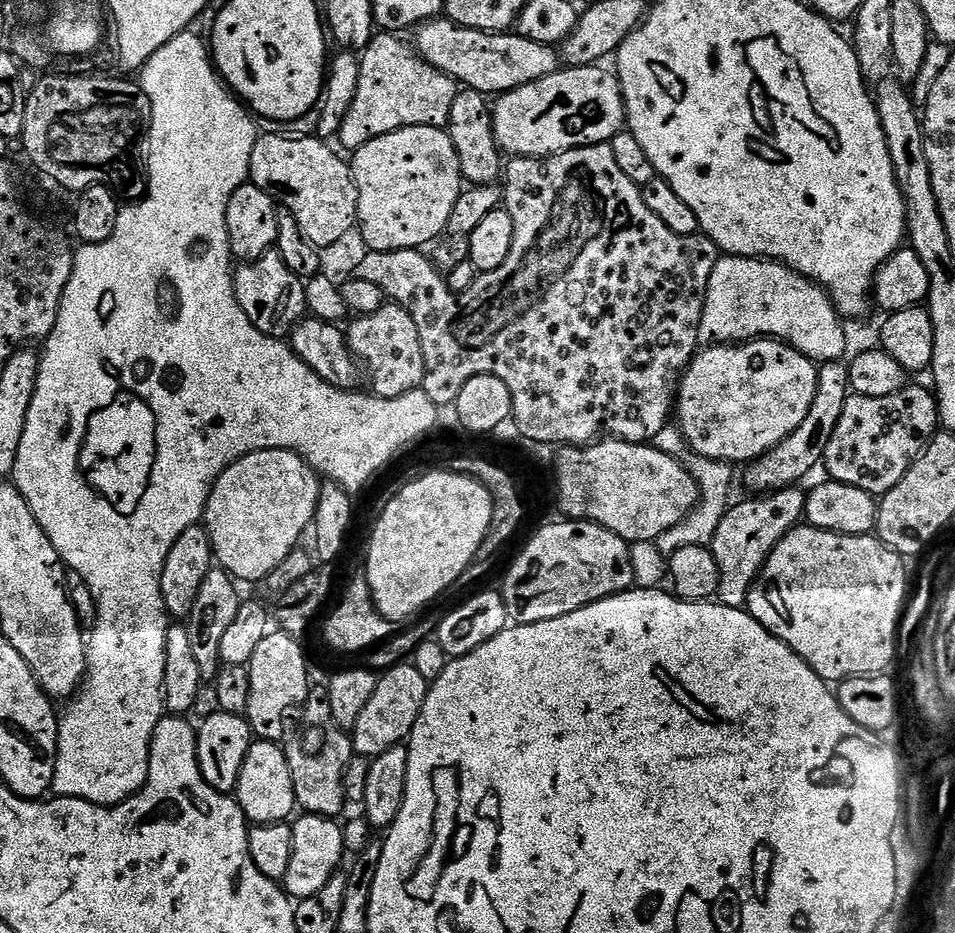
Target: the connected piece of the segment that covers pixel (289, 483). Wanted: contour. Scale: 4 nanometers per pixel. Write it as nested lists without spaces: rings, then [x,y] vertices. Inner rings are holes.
[[[271,448],[261,452],[252,452],[229,466],[212,485],[212,493],[204,508],[203,527],[208,529],[212,539],[212,555],[215,563],[237,581],[252,580],[258,582],[282,558],[297,551],[300,539],[309,531],[315,518],[321,483],[317,473],[309,468],[304,457],[281,448]]]

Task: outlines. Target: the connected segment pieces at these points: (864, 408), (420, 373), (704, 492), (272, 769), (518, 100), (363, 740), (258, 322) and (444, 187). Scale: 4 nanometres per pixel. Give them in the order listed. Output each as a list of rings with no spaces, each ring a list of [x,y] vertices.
[[[909,386],[886,398],[852,394],[842,406],[842,418],[838,418],[834,434],[830,434],[822,468],[831,479],[846,482],[846,486],[858,486],[858,490],[866,490],[879,498],[906,478],[906,470],[914,466],[937,432],[938,405],[929,389],[927,392],[924,388]]]
[[[386,302],[374,314],[356,316],[353,321],[346,328],[346,339],[353,356],[366,369],[367,379],[368,376],[372,379],[371,395],[385,400],[417,391],[424,383],[426,362],[422,358],[418,326],[414,326],[414,318],[410,318],[408,311],[398,303]]]
[[[669,426],[661,430],[658,437],[659,447],[663,448],[670,456],[676,457],[681,461],[688,473],[695,478],[696,484],[700,487],[700,500],[696,503],[696,508],[690,513],[685,520],[678,522],[666,534],[662,534],[654,542],[654,548],[664,552],[665,557],[673,556],[682,546],[708,546],[711,545],[714,534],[718,530],[718,522],[728,513],[730,499],[728,495],[732,492],[732,476],[726,470],[723,460],[711,460],[705,456],[699,456],[688,446],[687,440],[680,434],[679,427]]]
[[[256,740],[252,743],[242,762],[242,774],[236,783],[234,799],[240,803],[244,817],[253,825],[279,824],[287,821],[297,811],[294,778],[290,778],[290,762],[286,762],[283,747],[277,741]]]
[[[564,66],[546,78],[538,78],[538,82],[530,82],[526,86],[518,86],[514,90],[497,95],[491,105],[492,129],[501,153],[512,158],[552,156],[555,152],[565,152],[571,148],[585,148],[587,144],[609,143],[618,133],[625,131],[626,113],[620,77],[615,71],[608,69],[607,72],[600,67],[604,66],[587,68]]]
[[[410,662],[395,664],[393,668],[389,668],[387,672],[383,673],[376,681],[374,694],[370,694],[370,702],[366,702],[366,710],[362,710],[362,714],[358,714],[358,722],[350,729],[355,755],[375,758],[386,754],[386,750],[390,750],[394,746],[404,744],[414,730],[414,722],[418,722],[418,718],[422,714],[422,706],[426,702],[429,687],[429,680],[422,678],[422,674],[418,674],[418,670]]]
[[[275,250],[262,254],[262,258],[257,260],[241,263],[234,272],[234,290],[242,314],[246,314],[252,325],[267,336],[287,337],[305,319],[308,303],[304,286],[305,281],[300,280],[286,262],[282,262],[282,254]]]
[[[399,128],[366,142],[353,156],[350,167],[358,190],[356,219],[365,249],[420,250],[423,244],[431,245],[445,235],[454,202],[462,191],[462,177],[454,142],[444,128]]]

